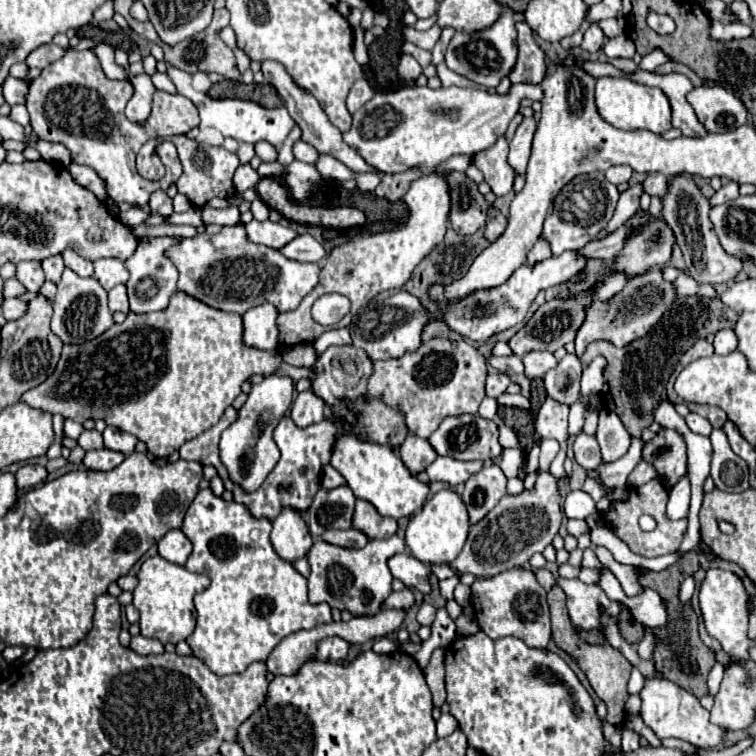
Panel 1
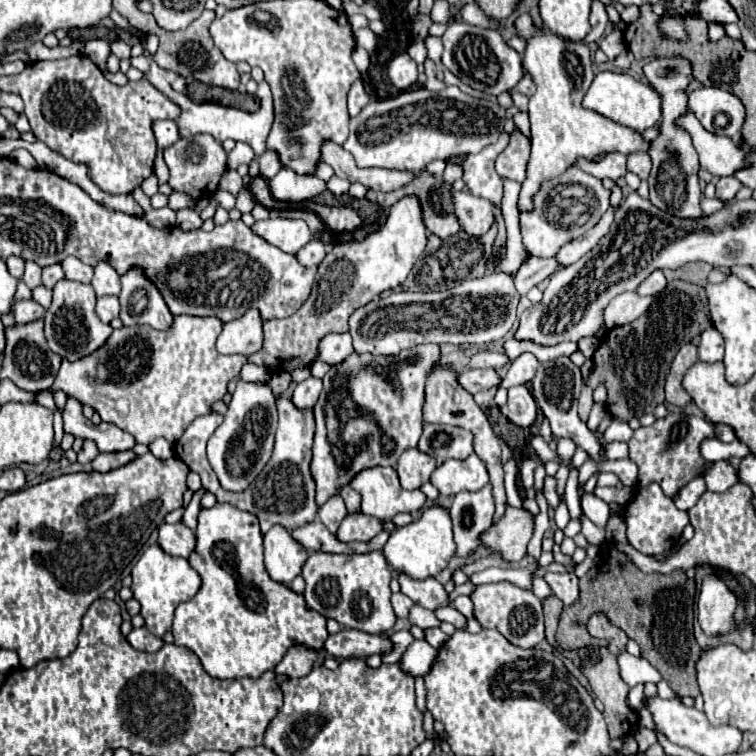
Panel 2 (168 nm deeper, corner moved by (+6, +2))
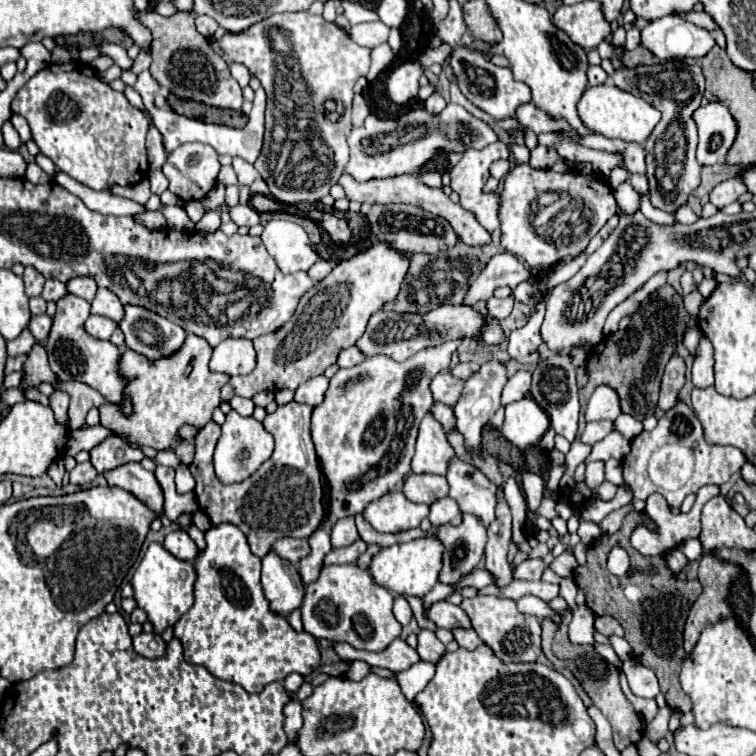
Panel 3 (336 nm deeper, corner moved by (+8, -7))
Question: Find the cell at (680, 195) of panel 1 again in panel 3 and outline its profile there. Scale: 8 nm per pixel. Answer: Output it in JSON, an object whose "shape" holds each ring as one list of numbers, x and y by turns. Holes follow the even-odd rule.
{"shape":[[676,59,650,67,640,65,636,69,620,69,614,73,612,79,620,89,642,97,662,113,660,123,646,139,646,165,650,183,648,197,656,209,676,215,676,211,688,203,690,193,700,185,702,165,696,161,698,135,696,125,692,121,692,113,700,107,704,95,702,69,700,65,688,65]]}

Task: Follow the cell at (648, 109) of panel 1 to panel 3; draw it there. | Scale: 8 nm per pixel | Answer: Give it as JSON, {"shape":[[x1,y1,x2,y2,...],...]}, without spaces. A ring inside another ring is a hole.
{"shape":[[616,85,588,87,578,103,578,115,590,131,600,133,610,139,622,139,628,143,644,143,648,139,648,135,652,133,652,129,656,127,656,123,660,121,658,109,654,109,644,99,618,89]]}

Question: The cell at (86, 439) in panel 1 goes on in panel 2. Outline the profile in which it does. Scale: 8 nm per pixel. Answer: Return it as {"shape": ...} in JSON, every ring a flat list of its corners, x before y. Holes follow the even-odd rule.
{"shape":[[84,440,84,446,82,446,82,450,78,452,78,462,80,462,80,464,88,464,88,462,92,462,96,456,98,456,96,444,94,444,92,440]]}

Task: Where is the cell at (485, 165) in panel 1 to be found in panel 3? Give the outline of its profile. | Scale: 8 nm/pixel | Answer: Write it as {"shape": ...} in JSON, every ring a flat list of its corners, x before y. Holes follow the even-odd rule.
{"shape":[[496,141,496,143,488,145,488,147,482,149,482,151,468,149,468,151,462,155,462,159,458,161,458,165,454,165,452,171,450,171,450,179,452,179,450,187,452,187,452,191,456,191,456,193,460,195,460,205,462,205,464,209,472,211,472,213,476,215,476,219,480,221,480,225,486,227,488,231,494,231,494,229,500,227,500,219,498,219,500,199,498,199,496,193,484,193,484,183,486,183,488,177,490,177,488,167,490,167,494,161,498,161,498,159,508,159,508,155,510,155,508,147,506,147,502,141]]}

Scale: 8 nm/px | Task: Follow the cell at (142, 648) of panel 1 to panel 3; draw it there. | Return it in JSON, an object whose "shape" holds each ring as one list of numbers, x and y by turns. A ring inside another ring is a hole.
{"shape":[[140,633,134,637,134,651,142,657,148,657,148,659,156,659,156,657,162,657,164,655,164,649,166,649,166,643,162,641,160,635,154,635,154,633]]}

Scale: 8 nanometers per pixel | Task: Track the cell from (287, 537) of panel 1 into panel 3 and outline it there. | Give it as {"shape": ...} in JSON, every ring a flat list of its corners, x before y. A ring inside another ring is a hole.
{"shape":[[268,551,262,559,262,585,274,613,288,615,292,609,302,605,304,583,298,567,290,561,284,561,274,551]]}

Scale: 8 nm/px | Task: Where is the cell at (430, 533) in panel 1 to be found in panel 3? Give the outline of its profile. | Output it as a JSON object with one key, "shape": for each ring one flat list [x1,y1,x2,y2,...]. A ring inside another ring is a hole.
{"shape":[[420,537,402,545,392,545,382,549,370,565,370,573,374,577,374,581,382,587,386,587,388,591,396,593,396,595,414,595,414,597,424,597,434,583,438,581,440,569,442,569,442,553,444,553,444,545,440,543,438,537]]}

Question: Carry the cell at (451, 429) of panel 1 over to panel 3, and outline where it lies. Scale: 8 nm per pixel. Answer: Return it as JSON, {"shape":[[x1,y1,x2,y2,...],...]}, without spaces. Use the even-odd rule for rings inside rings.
{"shape":[[426,415,420,423,420,433,416,441,416,453,412,457,414,473,436,473,446,475,448,463,454,457,454,449,448,445,440,423,432,415]]}

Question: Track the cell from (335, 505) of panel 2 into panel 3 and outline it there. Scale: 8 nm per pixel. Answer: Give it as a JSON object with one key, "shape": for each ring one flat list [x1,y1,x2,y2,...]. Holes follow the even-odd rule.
{"shape":[[344,517,332,527,332,547,344,547,358,539,354,517]]}

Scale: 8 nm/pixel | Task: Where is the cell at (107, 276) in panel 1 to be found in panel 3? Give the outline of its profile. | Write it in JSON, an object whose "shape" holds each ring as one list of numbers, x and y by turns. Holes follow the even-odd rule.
{"shape":[[98,287,96,297,94,297,94,301,92,301,92,313,94,313,94,315,110,317,112,321,118,323,120,317,124,315,124,309,122,309,120,299,118,299,110,289]]}

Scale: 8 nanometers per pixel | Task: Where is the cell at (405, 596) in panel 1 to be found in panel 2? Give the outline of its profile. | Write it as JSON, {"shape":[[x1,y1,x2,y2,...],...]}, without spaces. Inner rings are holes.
{"shape":[[398,592,398,594,392,594,392,606,394,606,394,614,398,616,398,618,406,618,408,616,408,610,412,608,412,600,406,596,406,594,402,594,402,592]]}

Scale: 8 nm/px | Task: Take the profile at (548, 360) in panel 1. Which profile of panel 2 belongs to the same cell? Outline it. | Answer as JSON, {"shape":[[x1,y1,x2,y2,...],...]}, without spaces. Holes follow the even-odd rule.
{"shape":[[520,354,520,356,512,362,508,374,502,378,502,382,500,382,498,386,508,390,508,388,518,386,518,384,528,384,528,382,534,378,538,366,540,366,540,362,536,360,534,354]]}

